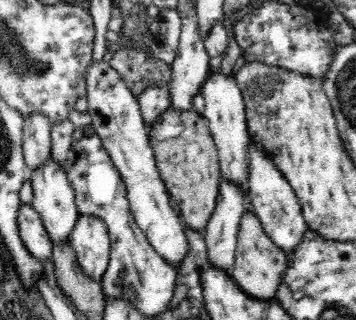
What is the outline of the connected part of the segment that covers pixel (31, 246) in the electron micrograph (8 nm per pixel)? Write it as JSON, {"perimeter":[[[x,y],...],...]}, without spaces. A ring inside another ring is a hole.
{"perimeter":[[[21,202],[18,205],[16,222],[18,222],[18,233],[22,238],[22,244],[26,246],[26,249],[36,257],[50,260],[53,250],[52,240],[44,228],[40,214],[32,204]]]}

